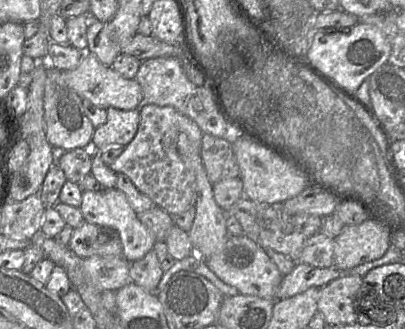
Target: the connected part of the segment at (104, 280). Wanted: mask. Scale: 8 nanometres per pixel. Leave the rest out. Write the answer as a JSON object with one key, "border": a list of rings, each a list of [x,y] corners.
{"border":[[[41,233],[35,240],[43,249],[45,258],[51,259],[55,266],[62,267],[72,287],[91,281],[100,291],[117,291],[129,282],[130,263],[123,257],[92,256],[81,258],[68,246]]]}

